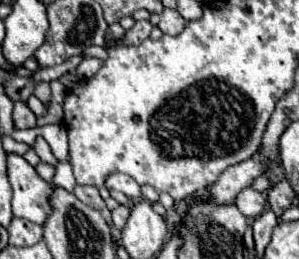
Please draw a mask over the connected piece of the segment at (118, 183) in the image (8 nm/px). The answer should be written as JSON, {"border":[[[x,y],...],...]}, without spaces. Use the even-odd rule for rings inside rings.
{"border":[[[118,172],[116,174],[108,174],[104,186],[108,190],[120,190],[132,200],[140,200],[140,186],[128,174],[118,174]]]}

